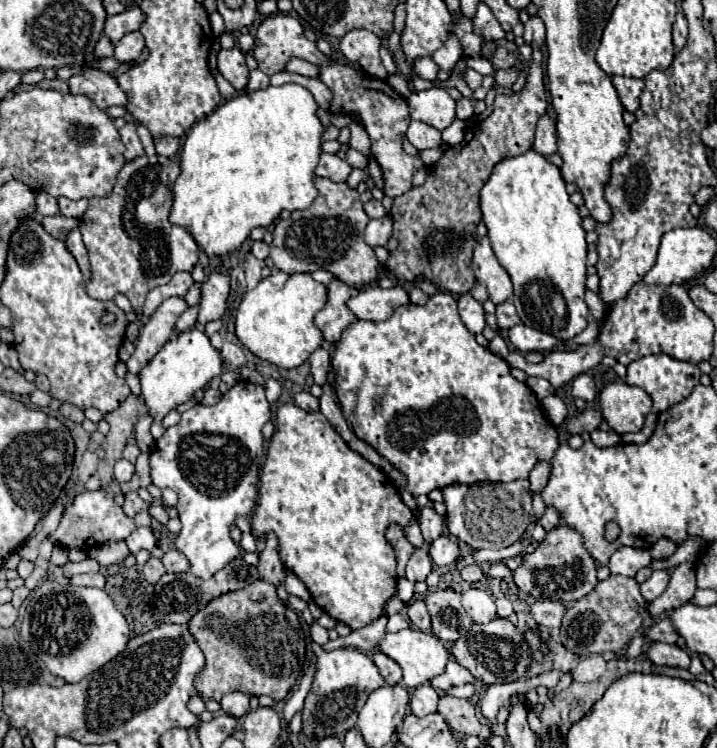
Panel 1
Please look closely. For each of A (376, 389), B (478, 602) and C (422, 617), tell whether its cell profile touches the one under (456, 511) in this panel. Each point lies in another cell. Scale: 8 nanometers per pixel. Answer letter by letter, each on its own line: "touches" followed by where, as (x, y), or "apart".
A: touches (483, 480)
B: apart
C: apart

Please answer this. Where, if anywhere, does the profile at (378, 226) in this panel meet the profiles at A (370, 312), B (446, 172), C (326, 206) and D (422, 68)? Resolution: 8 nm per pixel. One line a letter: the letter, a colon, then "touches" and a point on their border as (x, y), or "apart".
A: apart
B: touches (392, 224)
C: touches (364, 234)
D: apart

